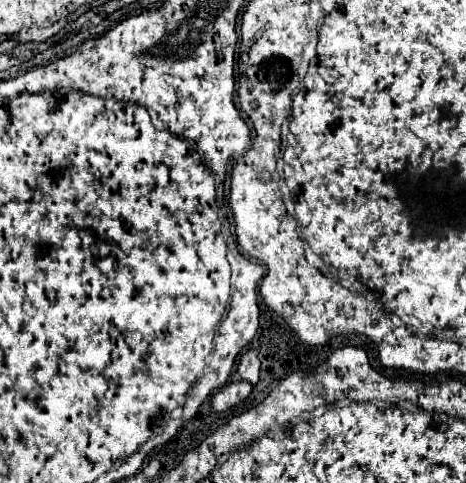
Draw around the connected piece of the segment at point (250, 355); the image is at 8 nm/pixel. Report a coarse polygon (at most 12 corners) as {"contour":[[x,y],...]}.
{"contour":[[257,350],[241,356],[237,370],[241,380],[259,382]]}

